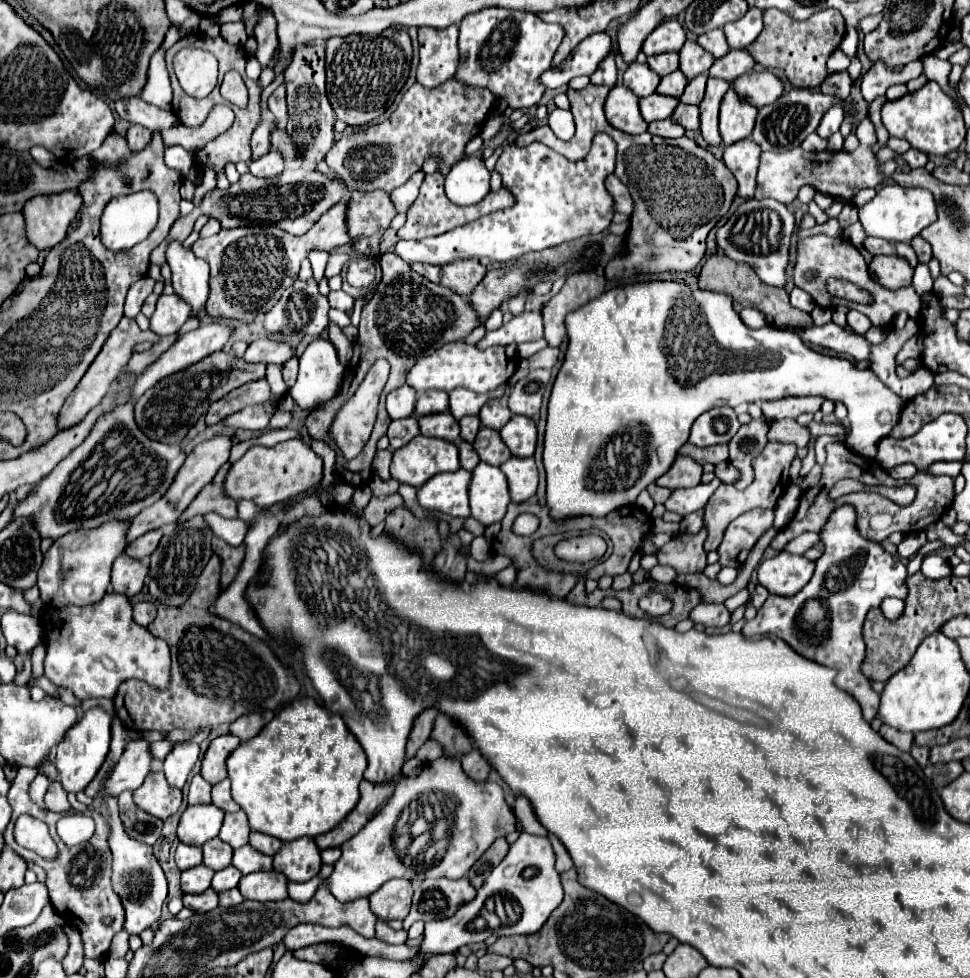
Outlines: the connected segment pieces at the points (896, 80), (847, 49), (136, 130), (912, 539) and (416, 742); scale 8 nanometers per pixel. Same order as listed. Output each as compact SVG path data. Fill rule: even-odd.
M914 60L912 64L906 64L902 70L894 72L894 70L886 70L884 62L874 62L870 72L866 76L862 76L862 96L866 98L866 102L870 104L876 96L882 96L888 86L892 84L906 84L912 78L918 78L922 74L922 60Z
M848 28L842 44L840 44L840 50L850 58L854 60L856 58L856 46L858 46L858 30L856 28Z
M130 126L128 134L126 134L126 140L128 140L130 152L140 152L150 144L152 132L148 132L146 128L140 128L140 126Z
M920 532L920 534L914 534L914 536L908 536L900 546L898 546L898 554L900 558L908 558L912 554L916 554L924 544L926 544L926 534Z
M426 710L422 712L418 718L416 718L416 724L410 732L410 738L408 738L408 748L406 748L406 760L410 760L416 750L428 740L430 732L432 732L432 724L434 724L434 718L436 718L436 710Z

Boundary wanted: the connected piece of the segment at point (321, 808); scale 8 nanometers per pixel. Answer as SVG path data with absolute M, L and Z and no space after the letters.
M302 698L282 708L258 736L242 742L226 764L228 778L232 782L232 798L246 812L250 828L268 836L276 836L282 842L290 842L302 836L316 838L324 832L330 832L348 816L348 812L352 812L360 800L358 786L364 778L368 760L364 748L346 728L340 714L328 712L312 698Z

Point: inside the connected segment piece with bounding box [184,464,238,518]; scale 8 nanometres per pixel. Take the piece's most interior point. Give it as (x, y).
(211, 498)

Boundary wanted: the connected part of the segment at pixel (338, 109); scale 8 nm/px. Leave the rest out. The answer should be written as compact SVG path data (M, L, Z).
M386 28L380 36L344 36L326 40L326 92L336 116L350 126L364 126L384 116L408 80L412 60L404 28Z

